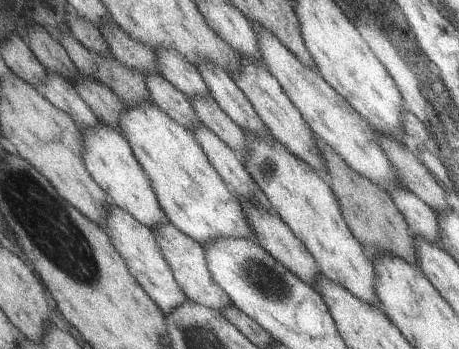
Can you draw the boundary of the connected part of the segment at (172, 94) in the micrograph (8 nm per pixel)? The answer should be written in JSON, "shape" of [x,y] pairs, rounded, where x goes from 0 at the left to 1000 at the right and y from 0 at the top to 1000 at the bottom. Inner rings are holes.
{"shape":[[[327,209],[314,221],[333,298],[353,312],[375,347],[383,347],[410,375],[418,375],[418,364],[438,355],[423,324],[416,289],[375,238],[366,238],[353,215],[340,215],[340,209]]]}

